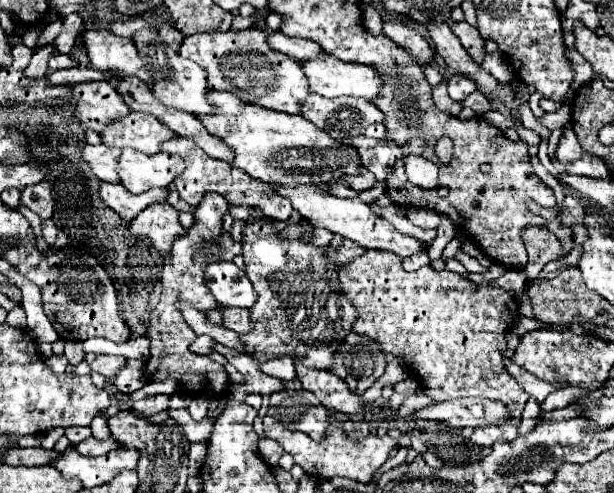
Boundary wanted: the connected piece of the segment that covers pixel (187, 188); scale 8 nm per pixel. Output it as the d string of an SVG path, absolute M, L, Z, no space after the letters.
M174 137L170 141L164 141L160 145L162 151L170 151L170 153L176 153L184 159L186 163L186 169L174 179L174 185L180 193L180 197L190 203L190 205L196 205L202 201L202 197L210 191L214 193L220 193L230 205L248 205L248 207L260 207L268 217L276 219L276 221L286 221L292 213L292 205L288 199L276 195L272 191L272 185L266 185L266 183L260 183L256 179L248 179L244 175L244 171L236 171L234 167L230 167L226 161L220 161L220 159L214 159L210 155L206 155L196 143L192 143L190 139L184 139L184 137Z

